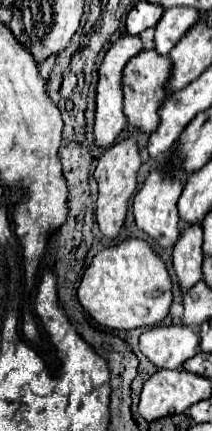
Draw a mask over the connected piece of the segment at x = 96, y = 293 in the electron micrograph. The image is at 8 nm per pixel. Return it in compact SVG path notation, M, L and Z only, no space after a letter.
M127 237L121 243L99 251L83 273L77 289L83 309L107 329L137 329L159 325L171 307L173 281L163 259L145 239Z

